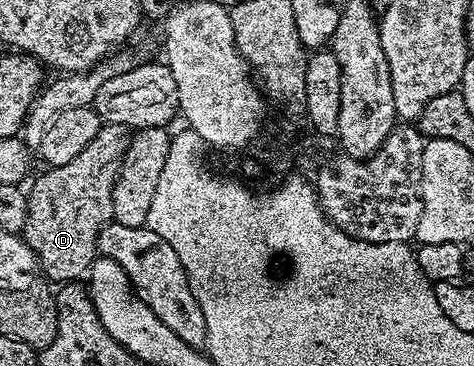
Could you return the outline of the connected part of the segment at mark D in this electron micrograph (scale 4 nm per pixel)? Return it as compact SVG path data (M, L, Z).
M104 124L84 147L84 152L79 152L69 164L43 169L43 174L28 186L28 212L26 223L20 228L20 237L32 248L40 270L54 284L81 279L93 264L98 254L100 232L114 217L112 188L131 137L131 127Z

